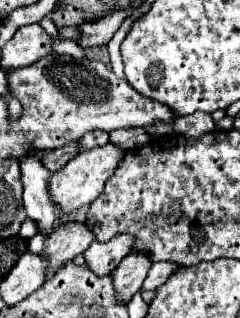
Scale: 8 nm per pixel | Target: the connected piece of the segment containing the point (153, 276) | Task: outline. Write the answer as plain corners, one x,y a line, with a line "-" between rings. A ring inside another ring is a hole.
160,261
154,263
148,277
142,283
142,291
150,291
150,289
158,289
160,285
164,285
168,281
168,277
178,269
178,263
170,263
170,261

